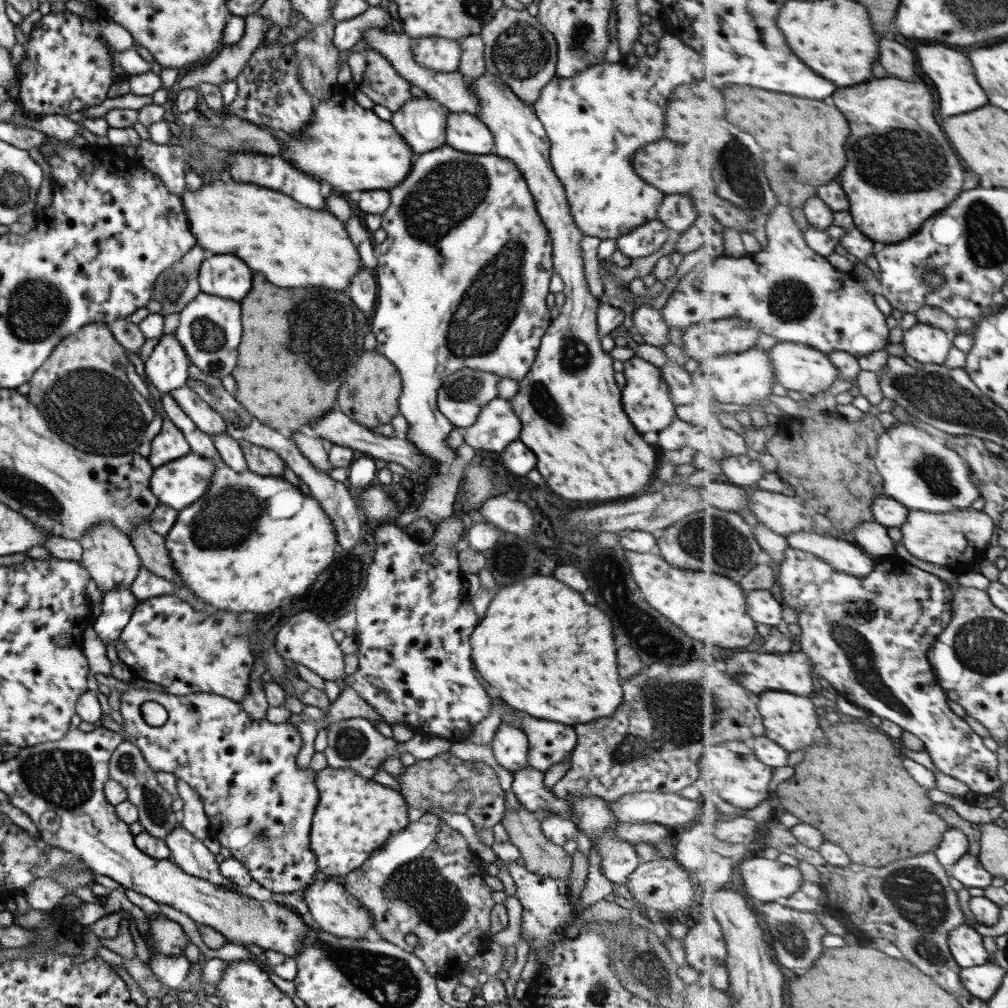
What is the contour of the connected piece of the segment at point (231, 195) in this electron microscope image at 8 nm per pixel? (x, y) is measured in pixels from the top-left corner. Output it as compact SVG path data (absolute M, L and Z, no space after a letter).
M208 177L196 190L185 189L181 205L196 245L213 254L233 254L279 288L325 286L343 290L363 268L345 227L331 214L303 208L289 196L231 178Z

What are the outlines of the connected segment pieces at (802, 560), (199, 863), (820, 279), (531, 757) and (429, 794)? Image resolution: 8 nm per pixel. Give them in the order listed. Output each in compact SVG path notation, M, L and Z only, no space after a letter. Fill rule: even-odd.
M787 547L785 551L785 559L783 563L778 566L779 575L777 575L778 583L782 588L781 594L784 599L784 603L795 610L799 610L799 622L801 628L800 633L800 650L806 652L811 657L811 661L814 664L814 674L825 678L831 686L837 691L837 694L845 698L847 701L853 703L858 707L862 707L869 713L876 715L877 717L891 720L896 724L899 724L905 731L909 731L916 735L924 744L924 750L930 756L934 766L948 774L965 782L971 790L989 795L993 794L995 790L1002 788L1001 780L999 780L999 760L997 760L997 754L991 752L985 744L983 744L983 735L973 726L972 721L968 717L959 718L951 708L949 708L950 698L945 693L939 682L939 678L935 676L935 671L931 661L927 660L927 652L934 648L935 643L938 642L939 636L946 630L947 625L951 624L952 616L954 615L954 588L949 587L949 583L941 580L939 576L931 574L931 572L923 571L923 568L917 568L906 565L902 570L895 570L891 572L887 564L879 561L876 565L875 571L871 572L869 576L865 578L859 578L849 573L839 571L826 560L821 559L817 555L811 552L805 552L803 549Z
M181 826L173 828L166 835L166 844L174 863L183 869L183 872L203 878L211 884L221 885L231 891L238 891L235 884L223 878L217 870L218 863L214 855L197 838L189 835Z
M780 205L771 215L763 219L763 223L766 226L768 244L766 248L762 248L760 252L749 254L743 259L733 259L731 256L726 256L722 253L705 254L693 260L693 265L679 274L678 279L669 289L669 297L659 310L666 326L669 328L675 327L683 331L685 327L691 327L692 324L704 319L725 319L737 316L743 318L743 320L749 320L755 328L759 326L759 330L763 330L763 333L774 336L781 343L806 344L806 346L825 352L828 356L836 351L844 351L857 358L862 356L867 357L872 352L874 353L885 349L889 343L889 326L887 326L887 320L885 320L886 316L879 310L879 306L877 306L877 302L875 302L875 294L869 292L869 288L867 288L865 284L861 284L861 278L855 276L852 270L837 270L835 266L829 264L829 260L827 260L825 256L812 250L806 244L804 234L801 232L799 226L797 226L797 222L791 218L791 210L789 210L789 207Z
M517 712L516 720L520 720L521 730L528 743L528 765L545 774L551 765L559 763L565 756L572 753L576 746L576 735L572 727L553 724L547 720L535 720Z
M447 752L429 760L416 760L414 764L405 766L403 773L395 779L401 788L400 795L403 797L406 806L423 810L423 812L427 812L429 808L441 808L443 812L449 812L449 814L464 815L477 831L493 829L494 825L499 823L504 816L504 791L499 787L499 780L495 771L484 763L463 762Z

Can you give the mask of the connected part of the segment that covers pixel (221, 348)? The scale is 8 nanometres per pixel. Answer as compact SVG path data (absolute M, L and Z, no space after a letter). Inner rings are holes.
M199 291L179 312L174 338L187 354L187 359L201 371L221 379L231 372L237 360L237 344L241 338L239 304Z

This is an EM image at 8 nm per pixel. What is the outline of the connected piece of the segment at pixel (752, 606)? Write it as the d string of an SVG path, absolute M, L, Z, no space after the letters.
M754 590L749 594L749 612L757 623L779 626L783 622L783 604L769 590Z

